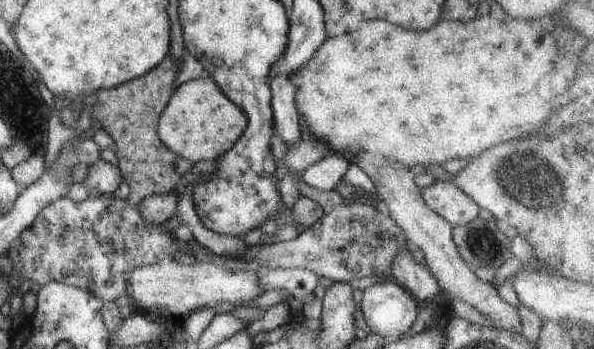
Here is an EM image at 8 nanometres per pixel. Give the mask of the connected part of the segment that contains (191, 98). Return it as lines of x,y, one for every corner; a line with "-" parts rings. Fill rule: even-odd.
208,75
178,86
158,120
158,136
177,157
190,160
216,160
230,150
248,126
248,117

